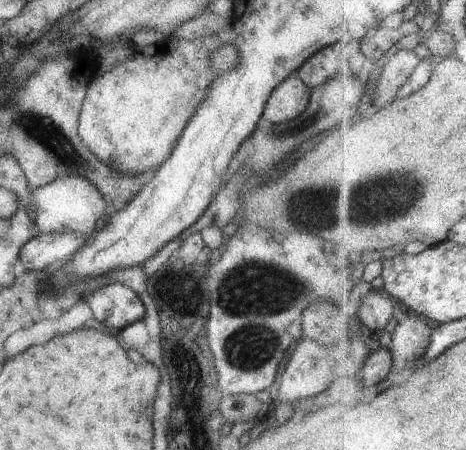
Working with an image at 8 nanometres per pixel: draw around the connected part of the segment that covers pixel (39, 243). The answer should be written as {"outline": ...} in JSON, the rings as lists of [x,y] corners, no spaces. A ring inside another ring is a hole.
{"outline":[[[74,232],[40,234],[22,246],[19,260],[27,270],[42,271],[54,261],[68,259],[86,242],[85,236]]]}

